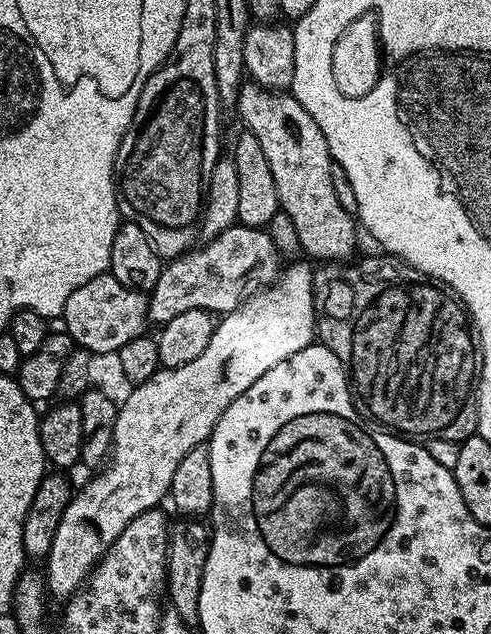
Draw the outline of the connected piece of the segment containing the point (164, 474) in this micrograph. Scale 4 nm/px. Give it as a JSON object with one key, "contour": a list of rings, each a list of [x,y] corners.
{"contour":[[[304,260],[294,265],[286,264],[278,278],[268,289],[261,289],[251,299],[247,299],[239,308],[224,314],[214,324],[211,343],[203,347],[203,352],[191,363],[183,363],[183,367],[174,369],[160,368],[147,383],[132,386],[120,402],[113,432],[113,448],[104,466],[105,473],[98,472],[82,489],[76,490],[71,503],[67,503],[67,511],[63,511],[63,519],[55,531],[55,543],[51,543],[51,551],[47,558],[49,566],[43,569],[47,589],[60,599],[68,599],[89,580],[93,568],[101,562],[101,557],[123,535],[123,527],[131,523],[143,511],[158,508],[169,496],[171,479],[175,479],[175,467],[191,447],[199,447],[208,442],[213,428],[219,423],[223,411],[243,395],[260,379],[267,375],[271,367],[279,367],[279,363],[289,361],[291,355],[303,351],[303,347],[314,344],[317,332],[317,312],[313,302],[313,270],[312,264]]]}

